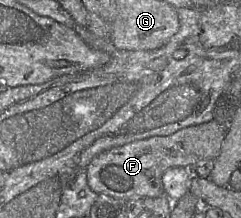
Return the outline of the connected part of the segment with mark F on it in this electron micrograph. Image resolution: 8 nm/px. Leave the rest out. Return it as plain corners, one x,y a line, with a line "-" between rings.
213,119
203,124
180,129
168,136
155,136
112,148
96,156
88,165
86,170
88,185
98,195
108,195
124,201
161,197
165,195
162,183
164,172
174,167
193,167
201,160
215,159
221,151
225,133
222,127

